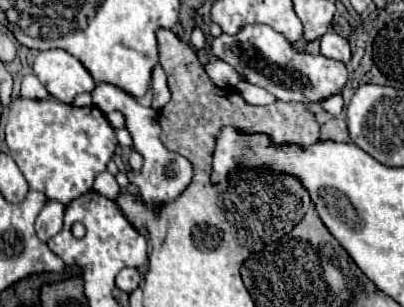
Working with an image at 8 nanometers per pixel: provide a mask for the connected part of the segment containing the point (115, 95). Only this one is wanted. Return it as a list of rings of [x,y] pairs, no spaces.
[[[106,82],[96,84],[96,88],[92,90],[92,102],[94,102],[96,108],[104,110],[104,114],[108,114],[108,110],[120,110],[126,116],[126,128],[130,130],[132,140],[134,140],[132,148],[138,150],[144,156],[144,166],[140,170],[140,176],[132,180],[134,184],[138,184],[142,200],[146,204],[152,204],[152,206],[158,206],[158,204],[174,200],[190,184],[190,180],[192,180],[192,166],[190,166],[190,162],[184,156],[168,152],[162,146],[162,142],[160,142],[160,124],[156,120],[158,112],[152,110],[152,108],[140,106],[136,102],[136,98],[132,98],[128,92],[124,92],[118,86],[106,84]]]

